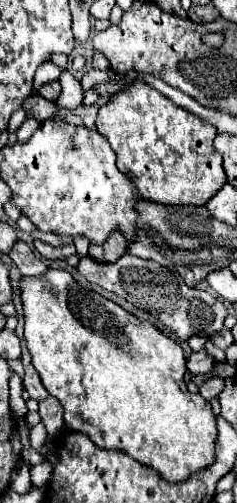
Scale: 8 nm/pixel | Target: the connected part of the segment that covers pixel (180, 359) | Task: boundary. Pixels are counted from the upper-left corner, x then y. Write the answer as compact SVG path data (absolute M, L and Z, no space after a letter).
M49 269L41 277L27 277L21 285L21 299L23 299L23 311L25 311L25 339L27 339L27 347L31 351L33 367L37 369L41 383L47 389L47 393L57 397L59 403L63 405L65 427L69 427L71 431L85 433L97 447L119 449L119 451L127 453L129 457L133 455L135 461L139 461L145 467L155 469L169 483L181 483L181 481L189 479L191 475L199 473L201 469L209 467L215 461L215 443L217 443L217 423L215 421L217 421L217 417L213 415L211 403L207 399L203 399L199 393L197 395L189 393L185 379L183 379L187 373L185 355L183 355L181 345L175 339L161 333L153 323L149 323L149 327L147 327L147 325L143 325L143 321L137 321L129 313L125 313L119 305L115 305L115 303L103 299L101 295L91 293L85 287L77 285L75 279L71 277L71 273L65 269Z

